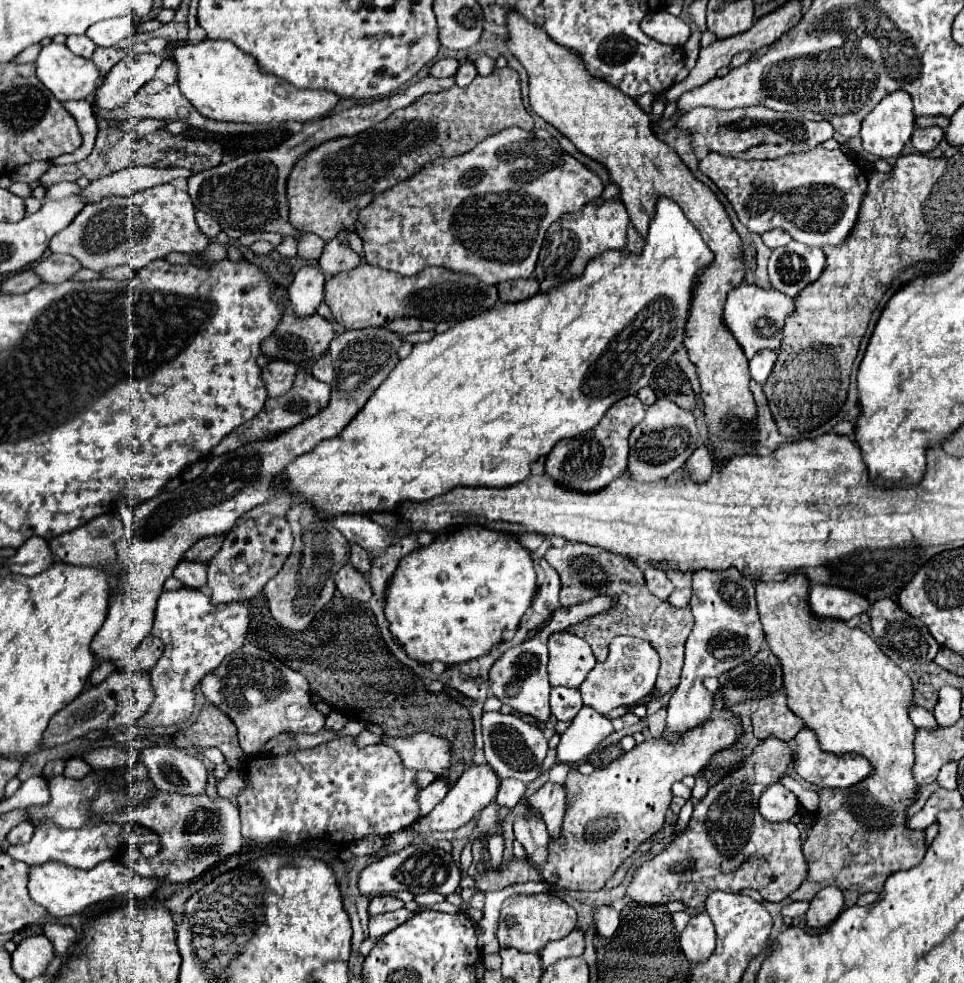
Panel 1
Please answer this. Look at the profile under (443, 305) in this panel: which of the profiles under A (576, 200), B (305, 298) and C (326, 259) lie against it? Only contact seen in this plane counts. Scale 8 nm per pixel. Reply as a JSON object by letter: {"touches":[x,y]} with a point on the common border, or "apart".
{"A":{"touches":[431,266]},"B":{"touches":[323,289]},"C":{"touches":[344,270]}}

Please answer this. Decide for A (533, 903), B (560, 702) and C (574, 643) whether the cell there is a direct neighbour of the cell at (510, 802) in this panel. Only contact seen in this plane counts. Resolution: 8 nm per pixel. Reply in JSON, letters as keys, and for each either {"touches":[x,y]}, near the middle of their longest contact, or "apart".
{"A":"apart","B":"apart","C":"apart"}

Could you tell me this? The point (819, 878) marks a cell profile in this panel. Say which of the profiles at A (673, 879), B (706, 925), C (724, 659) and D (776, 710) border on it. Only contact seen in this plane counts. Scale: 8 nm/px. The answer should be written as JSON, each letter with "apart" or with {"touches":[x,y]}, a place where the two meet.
{"A":{"touches":[806,872]},"B":"apart","C":{"touches":[759,615]},"D":{"touches":[792,710]}}

